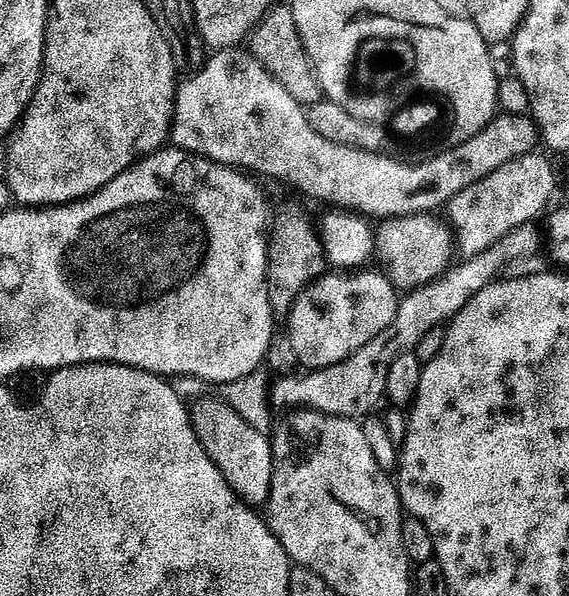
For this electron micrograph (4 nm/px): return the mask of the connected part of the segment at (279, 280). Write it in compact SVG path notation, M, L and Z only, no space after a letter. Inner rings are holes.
M284 213L277 221L275 218L268 243L268 294L273 314L291 313L298 295L317 277L323 277L325 272L324 242L317 226L316 229L312 226L311 219L300 213Z

